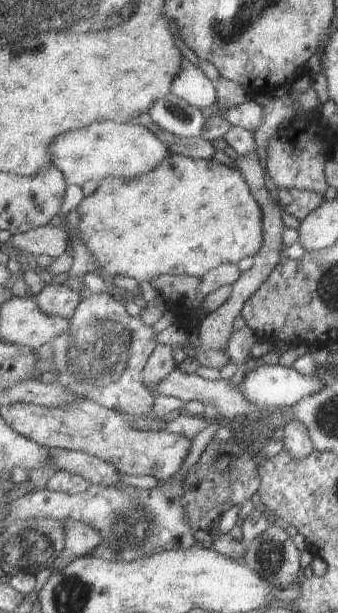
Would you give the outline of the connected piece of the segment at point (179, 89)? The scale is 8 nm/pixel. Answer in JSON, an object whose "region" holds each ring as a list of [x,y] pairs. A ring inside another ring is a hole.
{"region":[[[185,58],[184,69],[173,82],[173,93],[196,108],[209,108],[215,112],[217,107],[217,90],[201,68]]]}

